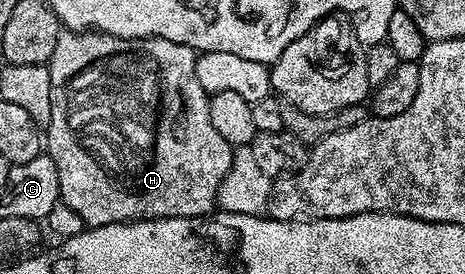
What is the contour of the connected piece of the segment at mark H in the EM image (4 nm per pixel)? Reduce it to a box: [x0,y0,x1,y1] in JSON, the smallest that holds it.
[45,31,233,226]

